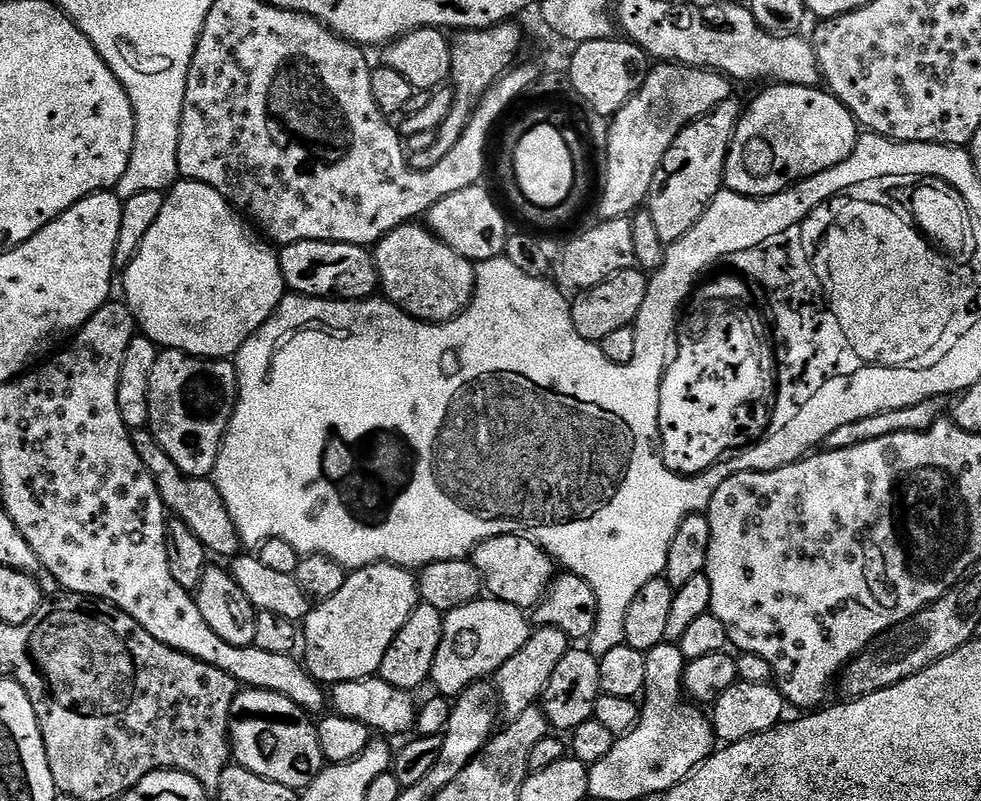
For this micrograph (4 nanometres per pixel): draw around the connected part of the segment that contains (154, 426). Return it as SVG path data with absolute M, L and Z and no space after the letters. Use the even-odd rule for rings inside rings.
M171 350L157 355L150 374L148 428L178 470L205 478L215 473L237 395L236 366L231 359L206 360Z

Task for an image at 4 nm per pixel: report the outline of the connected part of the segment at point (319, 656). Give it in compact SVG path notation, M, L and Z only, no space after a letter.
M382 563L349 571L342 590L338 590L334 598L319 601L302 622L302 660L308 672L324 686L377 675L382 658L386 658L386 650L390 650L390 642L394 642L398 630L406 626L406 618L410 618L417 603L418 580L409 569Z

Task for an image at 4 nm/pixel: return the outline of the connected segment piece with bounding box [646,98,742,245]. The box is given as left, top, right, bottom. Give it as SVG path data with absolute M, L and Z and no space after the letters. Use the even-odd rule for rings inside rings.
M729 98L682 128L670 150L666 150L654 174L654 182L650 182L646 201L646 210L650 218L654 218L654 226L658 229L658 238L662 238L665 245L685 236L724 188L728 147L732 145L732 136L736 133L736 124L741 115L742 104L736 98Z

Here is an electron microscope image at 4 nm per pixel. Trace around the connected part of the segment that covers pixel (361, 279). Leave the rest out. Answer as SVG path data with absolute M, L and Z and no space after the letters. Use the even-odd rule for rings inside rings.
M307 240L283 245L278 255L285 285L293 293L338 300L366 300L377 295L380 276L376 273L373 253L367 247Z

